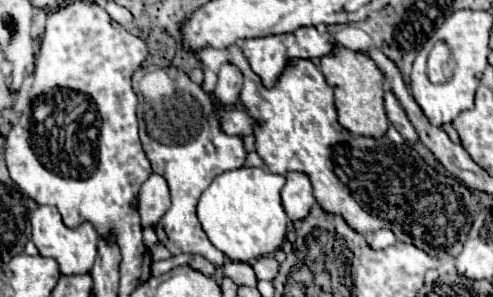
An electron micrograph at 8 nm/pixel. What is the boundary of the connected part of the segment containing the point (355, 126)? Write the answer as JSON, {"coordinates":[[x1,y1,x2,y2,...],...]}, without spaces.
{"coordinates":[[333,47,329,55,319,59,319,67,327,83,335,89,335,105,339,113,339,123,355,135,383,137,389,127,389,121,383,107,383,73,375,65,375,61,361,51]]}

